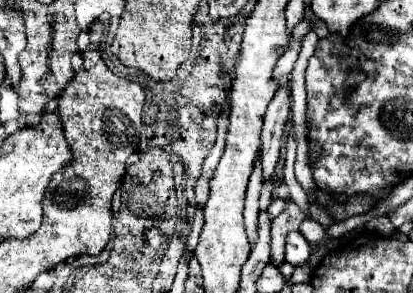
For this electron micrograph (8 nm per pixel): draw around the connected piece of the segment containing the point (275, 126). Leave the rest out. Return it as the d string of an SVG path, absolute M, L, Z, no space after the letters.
M282 87L276 91L276 97L270 101L266 115L264 115L264 127L262 127L262 181L270 181L280 147L284 145L284 131L286 121L290 115L290 89Z

